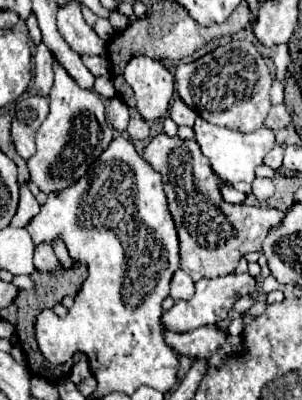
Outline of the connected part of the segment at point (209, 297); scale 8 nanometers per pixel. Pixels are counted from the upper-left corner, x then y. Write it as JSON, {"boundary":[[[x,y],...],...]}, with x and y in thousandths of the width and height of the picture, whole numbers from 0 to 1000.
{"boundary":[[[825,683],[805,688],[745,688],[745,693],[712,693],[712,698],[666,698],[646,708],[646,738],[626,753],[579,753],[579,763],[540,783],[533,808],[553,828],[579,828],[579,833],[613,833],[613,828],[639,828],[652,818],[672,813],[705,813],[725,808],[752,793],[758,773],[772,768],[778,748],[791,748],[798,738],[844,738],[844,698]]]}

